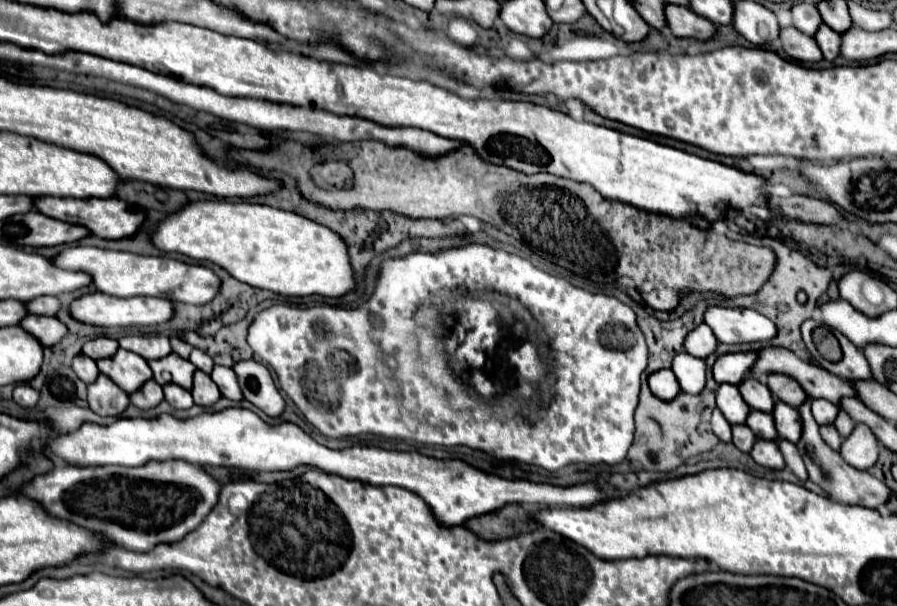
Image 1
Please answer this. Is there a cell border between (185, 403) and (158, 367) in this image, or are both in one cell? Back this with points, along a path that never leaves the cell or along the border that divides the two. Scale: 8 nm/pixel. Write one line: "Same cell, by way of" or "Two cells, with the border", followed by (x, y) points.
Two cells, with the border (162, 386), (168, 385), (169, 383), (175, 383), (175, 385), (179, 385), (179, 387), (183, 387), (183, 389), (190, 391)

